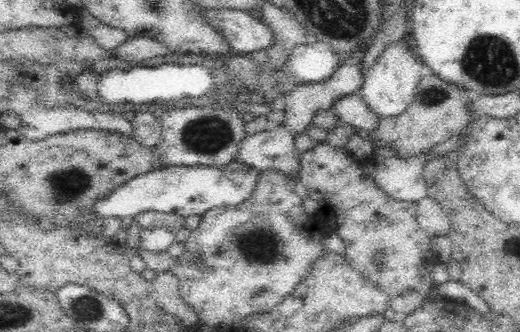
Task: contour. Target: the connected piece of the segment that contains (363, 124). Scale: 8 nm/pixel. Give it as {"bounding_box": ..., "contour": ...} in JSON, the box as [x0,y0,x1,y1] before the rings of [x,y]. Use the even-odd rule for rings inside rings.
{"bounding_box":[331,94,380,133],"contour":[[[355,94],[341,96],[339,101],[335,101],[335,103],[333,103],[331,114],[337,115],[343,123],[347,123],[351,126],[355,126],[358,130],[365,130],[370,133],[374,131],[374,128],[377,127],[380,120],[379,116],[374,114],[373,111],[367,107],[367,102],[365,102],[362,97],[358,97]]]}

